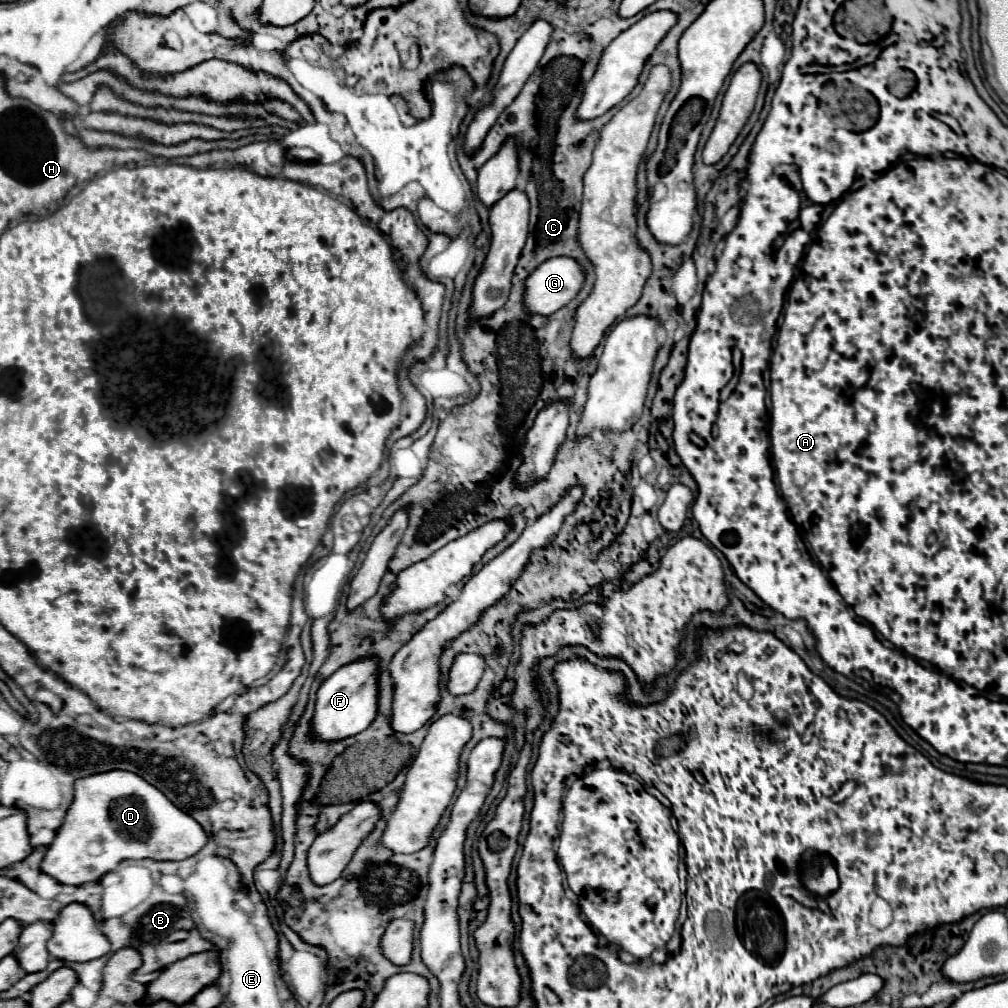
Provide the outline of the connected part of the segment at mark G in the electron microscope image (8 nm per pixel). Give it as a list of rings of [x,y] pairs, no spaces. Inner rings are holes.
[[[553,257],[539,265],[525,285],[527,311],[551,315],[575,299],[583,287],[583,267],[577,261],[571,261],[571,257]]]

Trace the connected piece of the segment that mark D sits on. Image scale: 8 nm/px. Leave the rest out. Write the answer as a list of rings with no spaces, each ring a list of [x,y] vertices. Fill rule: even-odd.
[[[107,771],[75,781],[75,797],[55,841],[41,863],[43,873],[63,885],[99,881],[127,859],[177,861],[195,855],[207,843],[203,827],[177,809],[159,789],[131,771]]]

